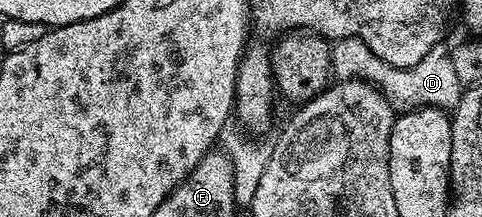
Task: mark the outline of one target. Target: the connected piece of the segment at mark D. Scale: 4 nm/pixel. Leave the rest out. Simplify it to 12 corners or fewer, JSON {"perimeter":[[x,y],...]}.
{"perimeter":[[358,37],[333,41],[338,80],[366,80],[398,114],[453,110],[464,91],[450,53],[393,68]]}

